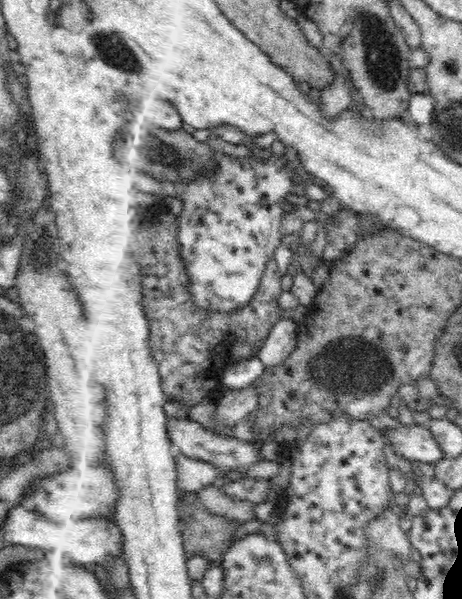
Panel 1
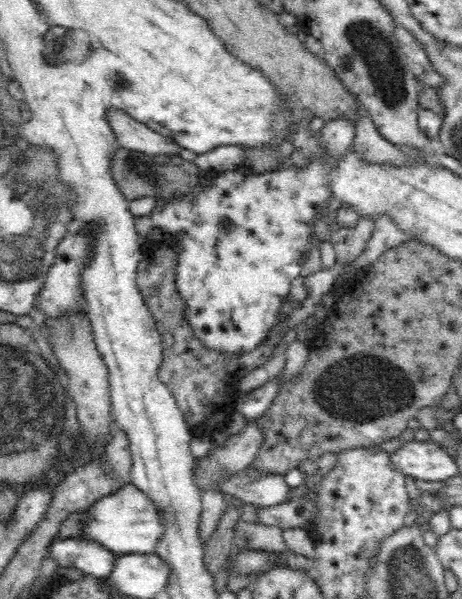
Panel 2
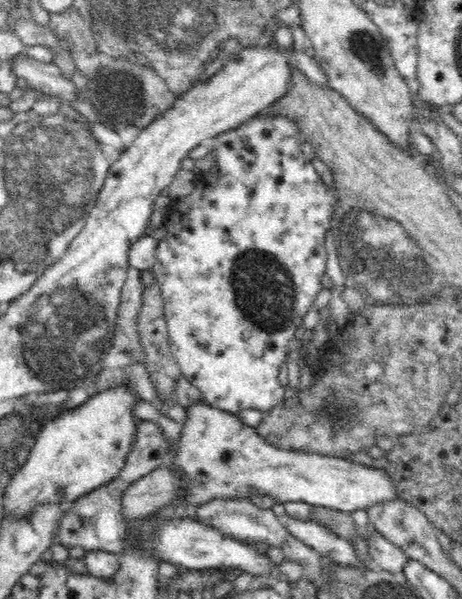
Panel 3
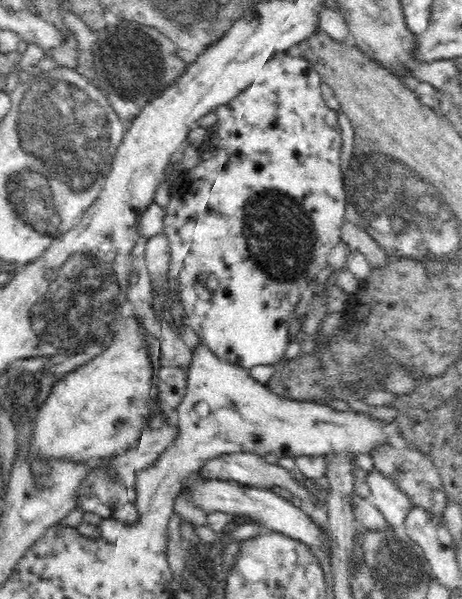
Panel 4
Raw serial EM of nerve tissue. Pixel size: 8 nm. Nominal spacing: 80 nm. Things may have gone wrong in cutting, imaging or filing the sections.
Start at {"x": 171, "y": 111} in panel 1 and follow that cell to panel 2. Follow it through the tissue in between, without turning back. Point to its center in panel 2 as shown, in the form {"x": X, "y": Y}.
{"x": 132, "y": 135}

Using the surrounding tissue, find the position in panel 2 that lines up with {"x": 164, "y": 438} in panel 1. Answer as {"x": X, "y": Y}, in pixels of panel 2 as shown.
{"x": 189, "y": 473}

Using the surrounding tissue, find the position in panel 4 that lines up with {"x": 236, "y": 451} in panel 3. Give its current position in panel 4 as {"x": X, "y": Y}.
{"x": 242, "y": 405}

